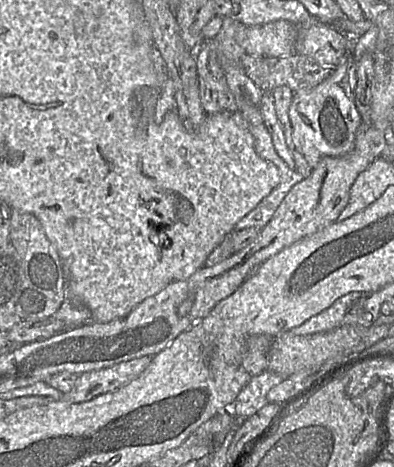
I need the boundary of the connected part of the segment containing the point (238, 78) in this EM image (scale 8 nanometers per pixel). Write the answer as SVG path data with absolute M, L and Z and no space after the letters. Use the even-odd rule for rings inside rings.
M229 17L223 19L222 29L214 39L210 41L203 39L198 46L192 49L198 69L201 104L206 116L219 112L230 112L238 116L238 120L251 129L257 125L242 115L243 106L250 105L259 110L263 90L245 75L240 66L235 66L235 64L239 64L240 60L248 55L239 43L245 37L246 26L252 25L245 25Z

